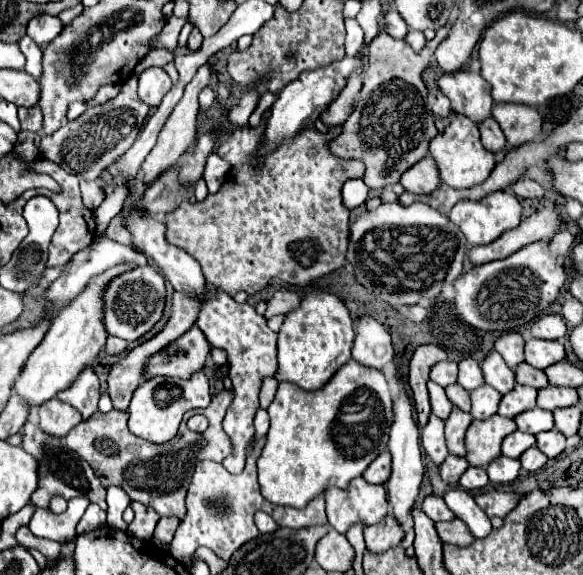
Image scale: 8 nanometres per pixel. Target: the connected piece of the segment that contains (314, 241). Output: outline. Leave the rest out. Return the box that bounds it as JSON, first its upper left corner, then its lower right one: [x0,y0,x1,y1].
[166,109,364,296]

